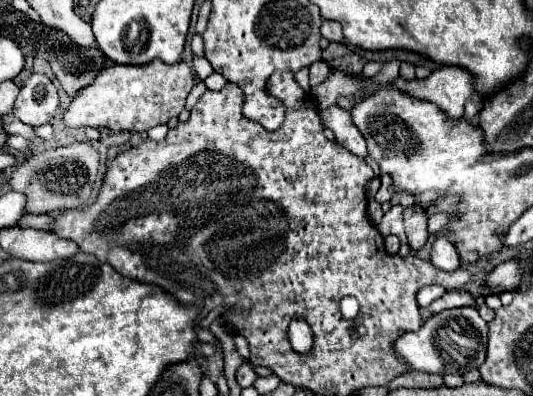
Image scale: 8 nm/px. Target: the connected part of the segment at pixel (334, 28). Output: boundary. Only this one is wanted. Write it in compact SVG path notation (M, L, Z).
M323 21L321 25L321 37L325 37L327 41L343 41L343 33L341 33L341 25L339 21Z

